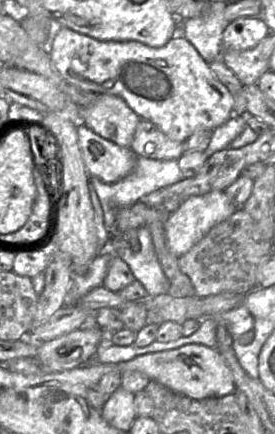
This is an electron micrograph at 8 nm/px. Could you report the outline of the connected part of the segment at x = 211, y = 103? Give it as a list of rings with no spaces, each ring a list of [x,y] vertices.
[[[61,27],[49,46],[49,55],[54,68],[67,81],[83,90],[121,97],[140,119],[150,121],[173,141],[185,142],[198,130],[214,130],[233,115],[231,93],[185,38],[174,38],[163,47],[153,48],[137,41],[100,41]]]

